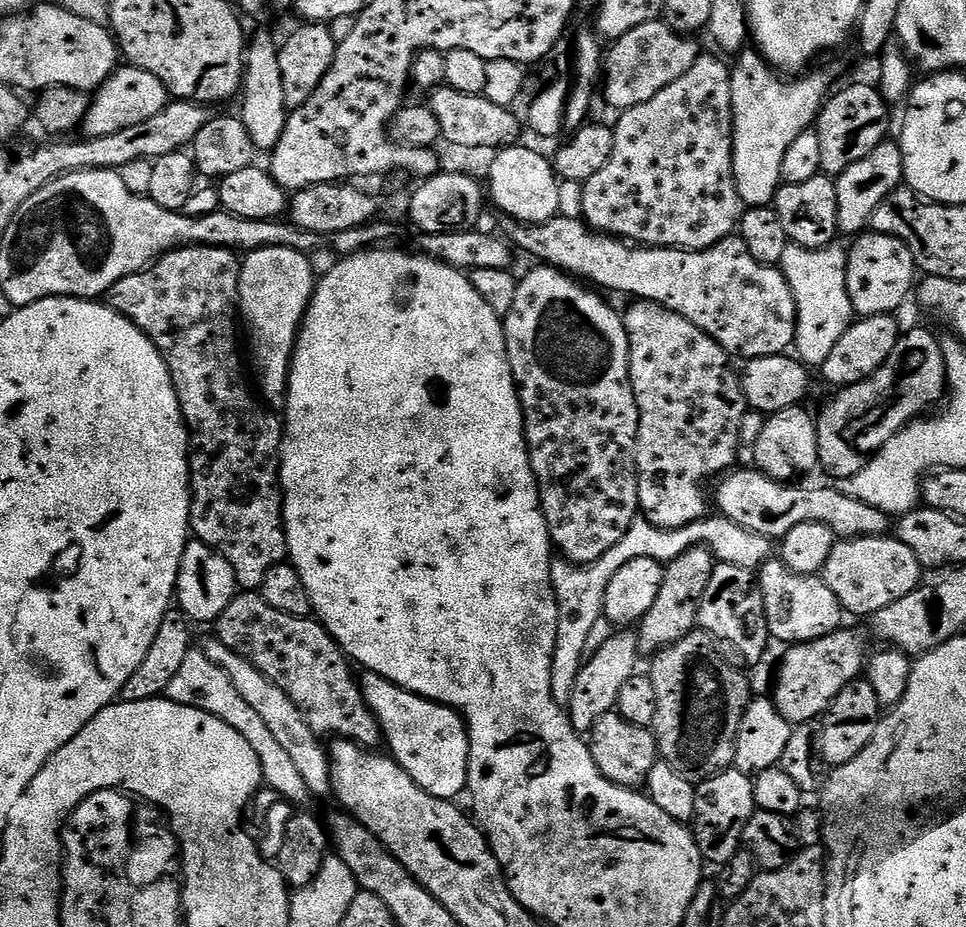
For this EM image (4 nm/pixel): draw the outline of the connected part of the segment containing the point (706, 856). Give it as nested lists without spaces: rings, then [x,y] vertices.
[[[736,767],[727,768],[717,776],[699,781],[694,794],[694,814],[690,821],[690,831],[701,857],[709,865],[729,864],[734,854],[741,851],[744,831],[757,810],[753,777],[742,774]]]

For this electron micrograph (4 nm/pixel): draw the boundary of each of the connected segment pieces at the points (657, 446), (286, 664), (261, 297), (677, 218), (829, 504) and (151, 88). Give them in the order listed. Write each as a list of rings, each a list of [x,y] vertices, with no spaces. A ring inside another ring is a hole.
[[[652,300],[629,304],[632,305],[623,317],[630,350],[630,382],[640,415],[636,439],[640,512],[643,519],[662,529],[690,526],[690,522],[698,522],[709,515],[710,496],[704,493],[704,487],[737,467],[740,431],[744,428],[744,415],[750,412],[748,399],[744,396],[744,385],[737,369],[736,372],[732,369],[733,357],[710,338],[710,334]]]
[[[244,590],[233,598],[226,610],[222,610],[220,617],[214,621],[214,628],[215,639],[223,642],[242,658],[246,658],[262,674],[266,674],[270,682],[277,684],[288,695],[290,702],[300,708],[300,713],[306,718],[310,730],[314,730],[317,736],[355,740],[369,750],[381,747],[380,724],[370,706],[366,706],[366,698],[360,689],[357,673],[352,673],[353,665],[349,657],[344,655],[344,651],[338,647],[335,638],[324,629],[323,624],[312,618],[282,614],[282,610],[274,610],[274,606],[270,606],[260,597],[259,591]]]
[[[259,248],[253,252],[247,253],[243,257],[242,263],[240,265],[240,302],[238,305],[239,315],[242,317],[242,324],[248,327],[248,336],[252,339],[252,364],[250,360],[250,368],[256,371],[256,380],[260,383],[260,388],[258,387],[258,392],[261,397],[269,405],[280,406],[285,403],[286,397],[288,395],[288,375],[292,369],[292,352],[296,349],[296,338],[300,334],[300,325],[304,322],[304,315],[308,309],[308,304],[312,301],[312,289],[314,287],[314,277],[311,272],[311,262],[309,257],[302,252],[295,252],[289,248]]]
[[[697,55],[694,66],[682,74],[666,90],[654,94],[650,102],[642,102],[642,106],[625,108],[619,113],[620,121],[614,124],[616,138],[614,140],[614,154],[610,154],[610,162],[594,174],[594,178],[583,181],[584,193],[580,196],[580,204],[584,207],[583,219],[589,228],[594,228],[598,232],[609,236],[623,238],[628,242],[635,242],[640,246],[650,248],[684,248],[688,252],[701,252],[704,248],[714,246],[722,242],[727,236],[733,235],[737,231],[742,215],[742,205],[738,186],[734,178],[734,138],[732,137],[732,73],[729,65],[724,65],[722,61],[715,60],[712,56]]]
[[[741,467],[727,473],[715,485],[714,504],[719,515],[733,520],[738,526],[754,534],[769,538],[783,538],[794,526],[803,524],[824,524],[832,529],[838,538],[859,538],[861,536],[882,536],[889,531],[889,513],[876,509],[856,496],[847,497],[836,487],[796,488],[795,483],[772,480],[765,472]]]
[[[131,66],[117,67],[108,81],[95,89],[91,97],[82,125],[83,135],[93,140],[106,134],[118,134],[118,130],[126,130],[130,126],[138,126],[138,122],[146,122],[146,118],[154,118],[154,114],[161,112],[169,103],[168,87],[154,78],[154,74]]]

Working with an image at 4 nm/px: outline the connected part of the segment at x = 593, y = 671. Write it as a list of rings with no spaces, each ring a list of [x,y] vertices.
[[[616,630],[613,633],[613,636],[606,637],[600,645],[597,643],[596,653],[594,648],[591,655],[585,659],[574,682],[574,694],[570,694],[570,702],[566,706],[572,729],[581,734],[591,733],[594,722],[615,709],[622,685],[638,672],[636,663],[642,659],[642,653],[637,633],[632,630]]]

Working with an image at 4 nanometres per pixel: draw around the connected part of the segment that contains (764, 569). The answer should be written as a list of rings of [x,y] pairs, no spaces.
[[[772,558],[760,565],[758,579],[768,631],[773,641],[781,640],[784,646],[809,644],[811,640],[820,640],[832,632],[841,631],[843,624],[840,623],[846,619],[846,613],[838,598],[834,598],[834,590],[830,590],[830,586],[826,586],[819,575],[799,576],[779,559]]]

